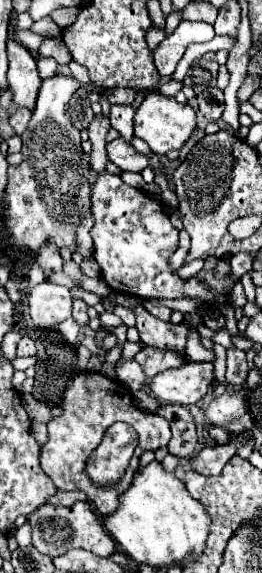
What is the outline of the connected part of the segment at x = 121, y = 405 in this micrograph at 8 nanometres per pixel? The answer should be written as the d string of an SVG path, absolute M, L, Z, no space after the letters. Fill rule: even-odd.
M80 373L76 375L74 383L68 387L66 397L64 397L64 413L60 417L54 417L48 421L48 441L42 445L42 453L40 453L40 463L42 463L42 471L54 481L54 485L60 491L72 491L72 489L80 489L88 495L90 503L102 513L102 515L110 515L116 505L118 505L118 497L122 495L122 491L128 489L134 471L138 469L138 459L144 451L152 449L156 451L158 447L168 445L170 441L170 427L168 421L158 417L156 413L148 413L142 411L134 405L132 395L128 389L122 387L120 381L108 379L100 373ZM116 421L124 421L130 427L136 429L138 433L138 447L134 457L130 459L130 465L126 469L126 473L120 477L120 481L116 485L108 485L108 487L100 487L96 483L92 483L92 479L88 479L86 475L86 461L90 457L90 453L100 445L100 439L104 435L104 431L116 423Z

